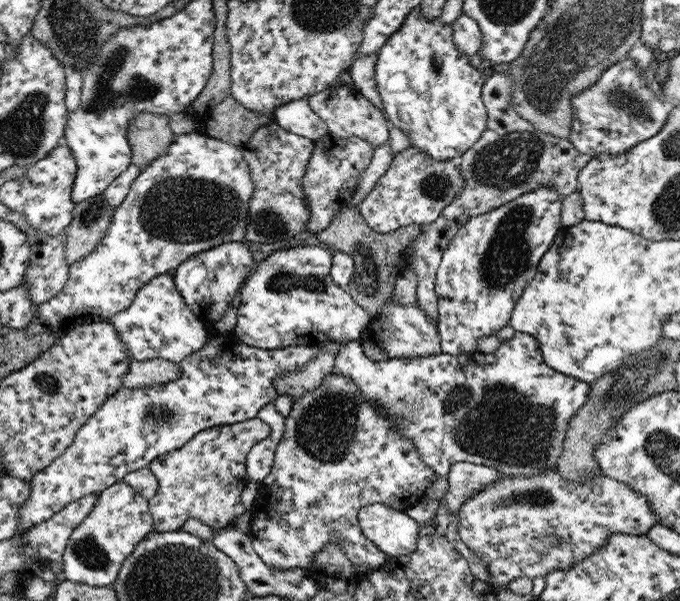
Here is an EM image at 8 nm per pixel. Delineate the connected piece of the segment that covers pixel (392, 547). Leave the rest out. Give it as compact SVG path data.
M368 504L357 517L364 535L393 558L416 552L420 525L407 513L386 504Z

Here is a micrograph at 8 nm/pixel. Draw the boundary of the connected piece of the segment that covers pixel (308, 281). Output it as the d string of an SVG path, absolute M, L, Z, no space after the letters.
M300 245L277 250L262 257L243 282L242 303L237 312L234 334L242 343L264 350L278 350L286 347L316 347L326 340L340 338L362 338L362 332L370 322L370 314L358 306L348 292L344 292L330 276L333 253L318 246Z

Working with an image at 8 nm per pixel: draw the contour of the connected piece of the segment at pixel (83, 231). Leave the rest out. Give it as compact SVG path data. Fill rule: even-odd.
M103 194L84 200L73 208L72 222L66 228L66 262L69 265L92 253L105 236L107 227L115 215L115 208L104 202Z

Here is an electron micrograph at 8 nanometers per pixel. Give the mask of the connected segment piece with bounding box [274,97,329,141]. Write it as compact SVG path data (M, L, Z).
M307 98L292 100L274 111L276 122L298 136L316 141L329 132L326 122L312 110Z

